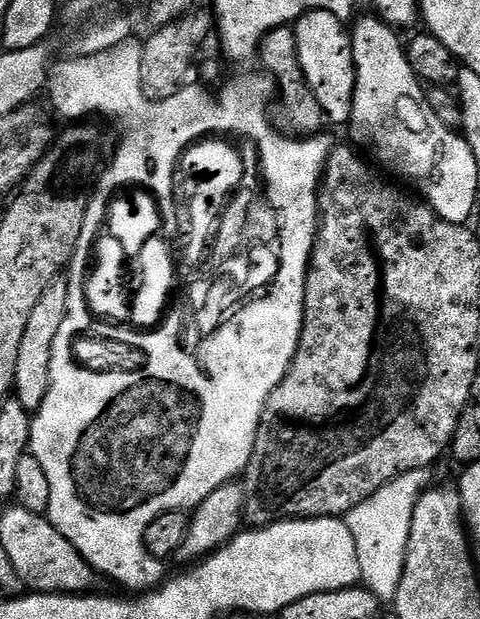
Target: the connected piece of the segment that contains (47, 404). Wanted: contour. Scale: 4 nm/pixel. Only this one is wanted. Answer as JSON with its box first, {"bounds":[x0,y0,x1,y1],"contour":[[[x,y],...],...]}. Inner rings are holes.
{"bounds":[29,38,333,594],"contour":[[[135,38],[125,40],[119,45],[115,45],[111,49],[107,49],[97,54],[90,54],[89,57],[70,57],[65,60],[52,63],[48,74],[47,83],[45,85],[46,95],[51,95],[51,104],[59,112],[96,112],[99,116],[104,116],[107,120],[115,120],[117,127],[123,131],[123,137],[119,140],[119,149],[115,152],[115,157],[110,157],[109,163],[106,165],[105,171],[110,176],[115,174],[137,174],[139,180],[145,178],[145,182],[153,180],[153,186],[161,186],[161,194],[167,198],[174,197],[174,180],[171,172],[171,165],[177,162],[177,153],[185,148],[185,142],[191,140],[193,136],[199,134],[218,134],[222,137],[224,134],[234,134],[238,136],[240,132],[245,132],[247,138],[259,140],[261,148],[257,152],[257,168],[261,173],[261,177],[265,182],[270,183],[270,187],[266,190],[268,200],[274,201],[274,206],[280,207],[283,212],[283,224],[277,230],[277,243],[283,248],[283,272],[279,272],[279,280],[275,284],[271,296],[267,296],[267,300],[263,300],[262,290],[252,287],[243,287],[243,298],[237,300],[231,308],[231,314],[219,314],[217,318],[217,326],[212,336],[207,336],[203,340],[203,344],[195,344],[191,348],[191,352],[187,352],[187,348],[181,346],[175,351],[175,356],[171,356],[171,352],[167,352],[167,344],[159,344],[159,340],[173,340],[178,335],[172,337],[167,336],[163,330],[157,332],[156,337],[150,337],[143,333],[138,335],[138,347],[151,348],[151,344],[155,344],[155,352],[150,352],[145,357],[147,368],[144,372],[126,371],[108,371],[94,373],[92,371],[82,371],[79,366],[68,358],[67,352],[57,356],[57,370],[61,372],[61,378],[53,378],[53,368],[49,368],[49,388],[45,394],[45,398],[41,402],[38,412],[34,413],[33,420],[37,425],[37,431],[31,437],[29,452],[32,456],[38,456],[41,460],[41,470],[45,470],[45,478],[49,478],[49,506],[46,510],[46,517],[50,520],[51,525],[61,534],[65,534],[65,538],[69,538],[69,542],[73,542],[73,546],[83,556],[83,560],[90,567],[95,569],[100,577],[108,576],[111,580],[116,580],[119,584],[127,584],[126,591],[131,594],[142,594],[151,591],[152,588],[159,587],[165,579],[165,573],[162,572],[160,561],[152,558],[144,549],[143,533],[149,526],[149,522],[153,522],[161,514],[166,512],[182,512],[184,510],[194,510],[199,507],[201,502],[205,502],[205,498],[209,498],[209,494],[213,494],[215,488],[220,488],[222,484],[232,483],[236,478],[242,477],[247,471],[247,464],[251,460],[251,451],[255,445],[255,435],[259,432],[259,423],[261,422],[261,414],[265,410],[267,400],[273,394],[273,390],[277,390],[277,386],[285,378],[285,374],[291,369],[295,362],[297,354],[297,346],[299,339],[303,333],[303,307],[305,306],[305,282],[307,281],[307,269],[311,259],[311,251],[315,249],[315,233],[319,231],[319,201],[317,193],[321,187],[323,178],[323,168],[327,165],[327,159],[333,147],[332,141],[329,142],[323,137],[323,134],[316,134],[306,138],[296,139],[294,135],[282,136],[277,129],[271,125],[271,116],[267,113],[267,107],[271,104],[271,96],[276,95],[277,85],[274,79],[268,78],[266,75],[258,76],[257,73],[251,72],[248,76],[239,76],[236,80],[231,80],[219,92],[219,100],[215,96],[210,96],[203,88],[187,88],[180,87],[177,94],[173,94],[164,100],[146,100],[141,90],[141,54],[143,53],[142,43]],[[67,456],[71,456],[71,460],[75,463],[75,468],[71,468],[67,472],[67,468],[63,463],[66,462]]]}

